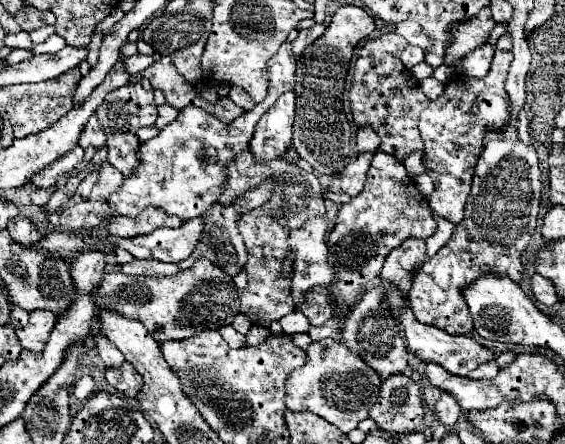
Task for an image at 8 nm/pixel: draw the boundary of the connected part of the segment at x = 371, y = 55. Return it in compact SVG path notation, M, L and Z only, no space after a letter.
M385 33L377 39L369 39L357 53L353 83L349 91L349 107L357 127L373 127L381 139L379 149L395 155L403 161L409 153L423 149L419 137L419 115L429 105L429 99L419 89L419 81L401 63L401 53L407 47L405 37L397 33Z

